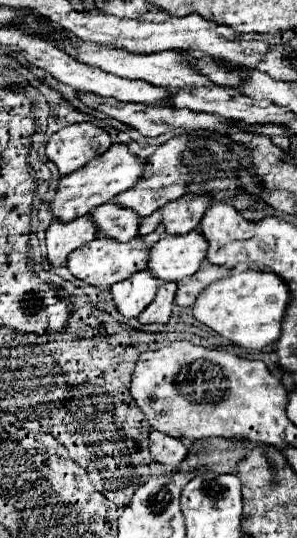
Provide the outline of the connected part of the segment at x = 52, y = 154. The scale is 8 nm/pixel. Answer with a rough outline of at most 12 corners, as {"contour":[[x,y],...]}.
{"contour":[[93,123],[67,125],[45,147],[61,175],[111,147]]}

